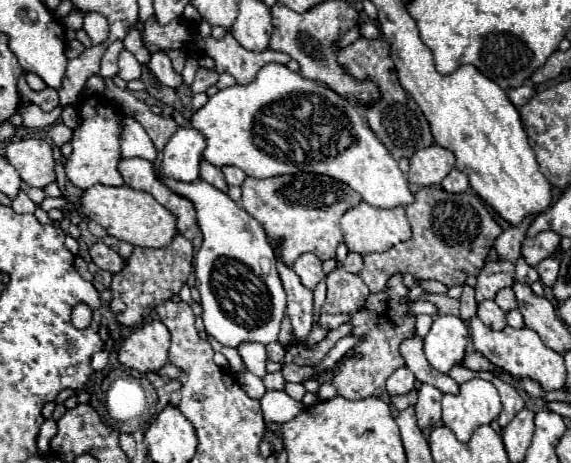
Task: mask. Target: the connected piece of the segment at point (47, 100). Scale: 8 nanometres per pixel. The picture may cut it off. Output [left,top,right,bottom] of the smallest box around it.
[17,75,59,111]

